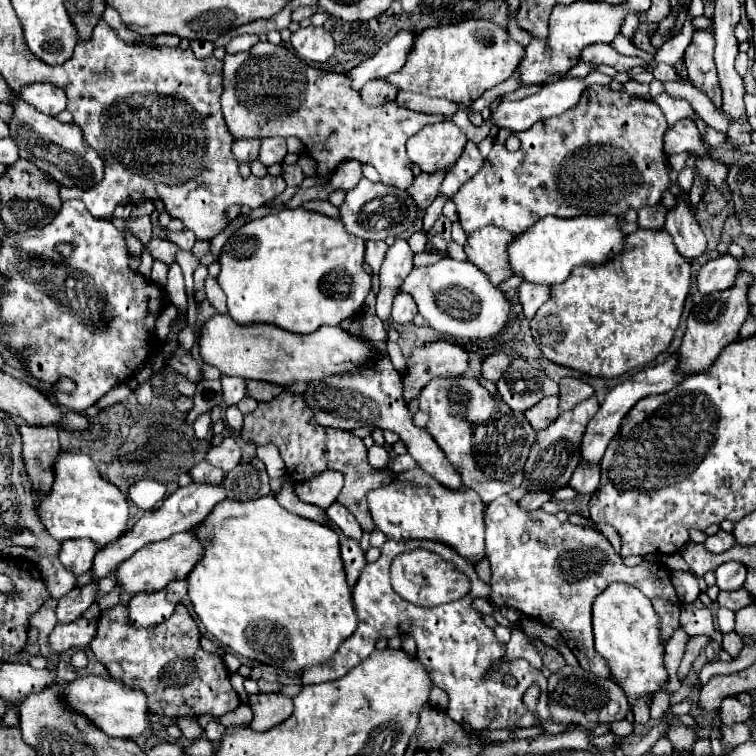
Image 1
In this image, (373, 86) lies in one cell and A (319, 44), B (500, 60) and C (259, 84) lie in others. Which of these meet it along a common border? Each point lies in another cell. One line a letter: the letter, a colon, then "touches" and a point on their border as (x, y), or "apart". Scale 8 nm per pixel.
A: apart
B: touches (393, 83)
C: touches (373, 104)

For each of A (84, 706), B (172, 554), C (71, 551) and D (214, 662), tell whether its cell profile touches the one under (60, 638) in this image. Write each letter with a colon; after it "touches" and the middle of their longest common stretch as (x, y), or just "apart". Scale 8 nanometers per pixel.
A: apart
B: apart
C: apart
D: touches (94, 635)

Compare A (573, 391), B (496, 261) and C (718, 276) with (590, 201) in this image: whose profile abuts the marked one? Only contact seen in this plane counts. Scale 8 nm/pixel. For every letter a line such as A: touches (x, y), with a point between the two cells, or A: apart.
A: apart
B: touches (496, 226)
C: apart

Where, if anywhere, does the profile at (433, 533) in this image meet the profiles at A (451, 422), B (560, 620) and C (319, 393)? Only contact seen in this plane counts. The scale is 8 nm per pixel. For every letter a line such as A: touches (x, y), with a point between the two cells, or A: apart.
A: touches (476, 494)
B: touches (484, 530)
C: touches (437, 480)

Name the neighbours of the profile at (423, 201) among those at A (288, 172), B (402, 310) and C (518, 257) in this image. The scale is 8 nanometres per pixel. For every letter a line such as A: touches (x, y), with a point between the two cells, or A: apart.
A: apart
B: apart
C: apart

